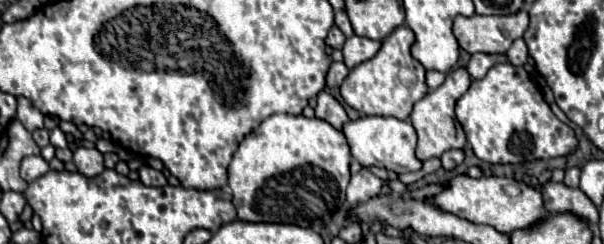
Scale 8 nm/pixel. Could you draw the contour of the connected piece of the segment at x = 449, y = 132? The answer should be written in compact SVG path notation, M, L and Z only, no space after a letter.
M459 68L459 70L449 72L447 74L447 80L439 88L427 92L427 96L415 104L409 120L411 120L413 128L417 130L417 136L419 136L417 158L421 162L423 160L429 160L429 158L439 158L447 150L463 148L465 146L461 142L463 134L461 134L461 128L457 126L457 118L455 118L455 102L467 92L469 86L471 86L471 78L467 76L467 70Z

